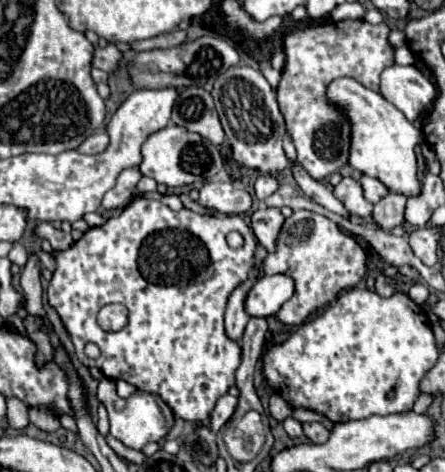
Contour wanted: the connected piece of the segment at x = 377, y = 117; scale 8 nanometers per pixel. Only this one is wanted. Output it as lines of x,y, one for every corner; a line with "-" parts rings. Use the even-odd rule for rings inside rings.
351,77
333,79
325,91
331,105
345,113
351,125
351,151
349,151
349,165
363,175
375,177
383,181
391,191
403,195
419,193
419,179
417,179
417,159
415,147
423,141
421,129
417,129
399,109
395,109
389,101
361,85

